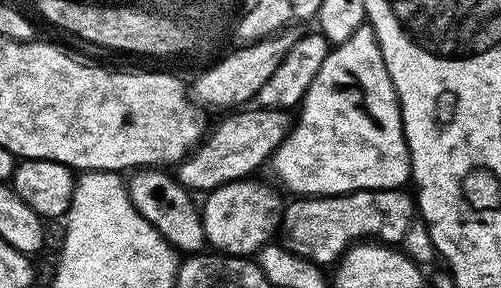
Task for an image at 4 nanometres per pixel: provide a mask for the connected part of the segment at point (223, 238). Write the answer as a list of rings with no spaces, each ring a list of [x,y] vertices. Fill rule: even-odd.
[[[256,180],[231,181],[203,198],[200,218],[204,239],[215,252],[229,253],[232,257],[252,257],[277,236],[285,198],[280,198],[281,190],[275,184]]]

